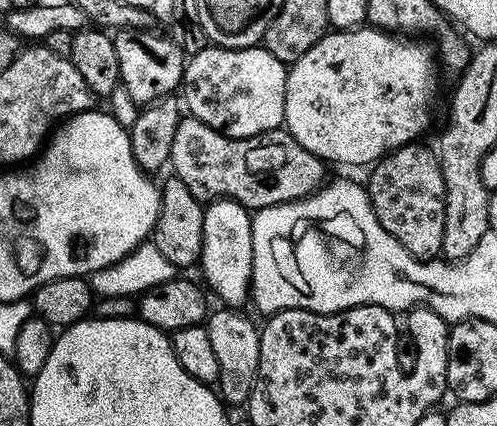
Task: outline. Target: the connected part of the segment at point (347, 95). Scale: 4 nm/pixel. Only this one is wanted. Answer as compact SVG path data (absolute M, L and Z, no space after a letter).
M367 24L351 30L333 29L325 34L322 40L318 40L318 44L314 44L314 48L310 48L310 52L306 52L306 56L291 63L284 101L284 126L288 133L294 136L294 140L298 140L298 144L302 144L302 148L306 148L306 152L314 152L314 156L318 156L326 164L337 162L340 166L365 166L365 168L371 167L385 154L404 146L407 142L417 141L421 137L419 134L432 122L432 58L434 62L433 51L431 49L428 51L420 42L423 41L401 36L396 32L377 30L375 26Z

